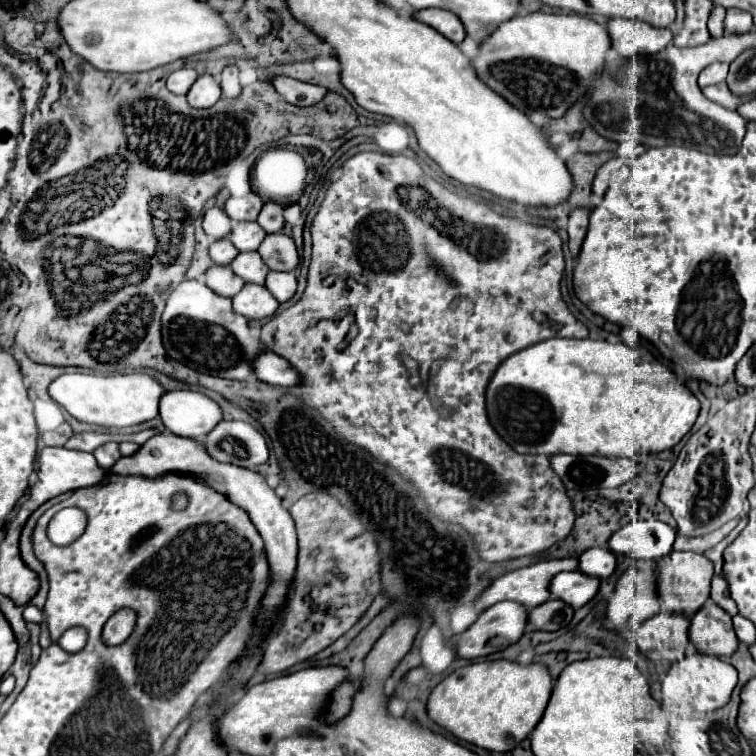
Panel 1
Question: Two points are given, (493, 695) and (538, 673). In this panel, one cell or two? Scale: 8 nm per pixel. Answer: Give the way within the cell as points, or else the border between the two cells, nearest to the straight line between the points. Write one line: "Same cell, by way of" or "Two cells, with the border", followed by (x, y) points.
Same cell, by way of (495, 694), (518, 697)

